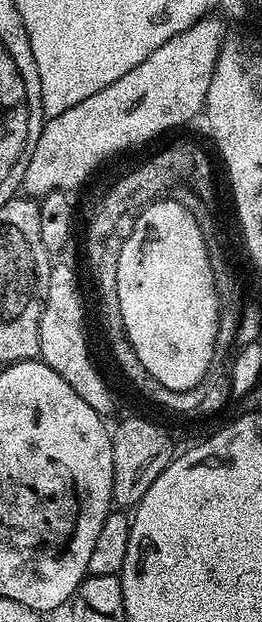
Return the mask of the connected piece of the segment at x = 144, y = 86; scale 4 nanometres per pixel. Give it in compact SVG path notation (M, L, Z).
M214 18L198 19L188 29L164 41L164 45L160 45L148 58L140 61L140 65L124 73L124 77L100 89L100 93L84 97L80 105L72 105L72 109L64 109L64 113L49 116L43 122L42 131L38 134L38 140L32 149L28 169L20 184L21 190L27 196L41 197L53 191L66 191L71 189L70 187L78 187L82 179L88 178L105 159L112 158L117 151L138 147L141 143L172 130L173 127L184 126L189 119L194 119L197 115L199 118L206 105L213 70L224 40L222 23Z

